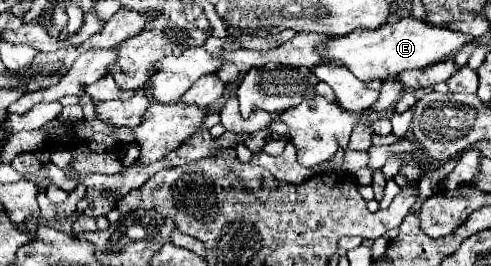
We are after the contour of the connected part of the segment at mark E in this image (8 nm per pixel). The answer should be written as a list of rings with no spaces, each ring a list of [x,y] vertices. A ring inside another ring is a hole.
[[[397,19],[393,23],[385,23],[377,29],[357,29],[349,35],[335,37],[327,43],[325,49],[319,49],[323,61],[337,59],[361,81],[379,79],[383,81],[387,75],[399,73],[403,69],[425,69],[439,61],[449,59],[467,43],[475,41],[461,31],[451,29],[449,25],[433,25],[419,19]]]

